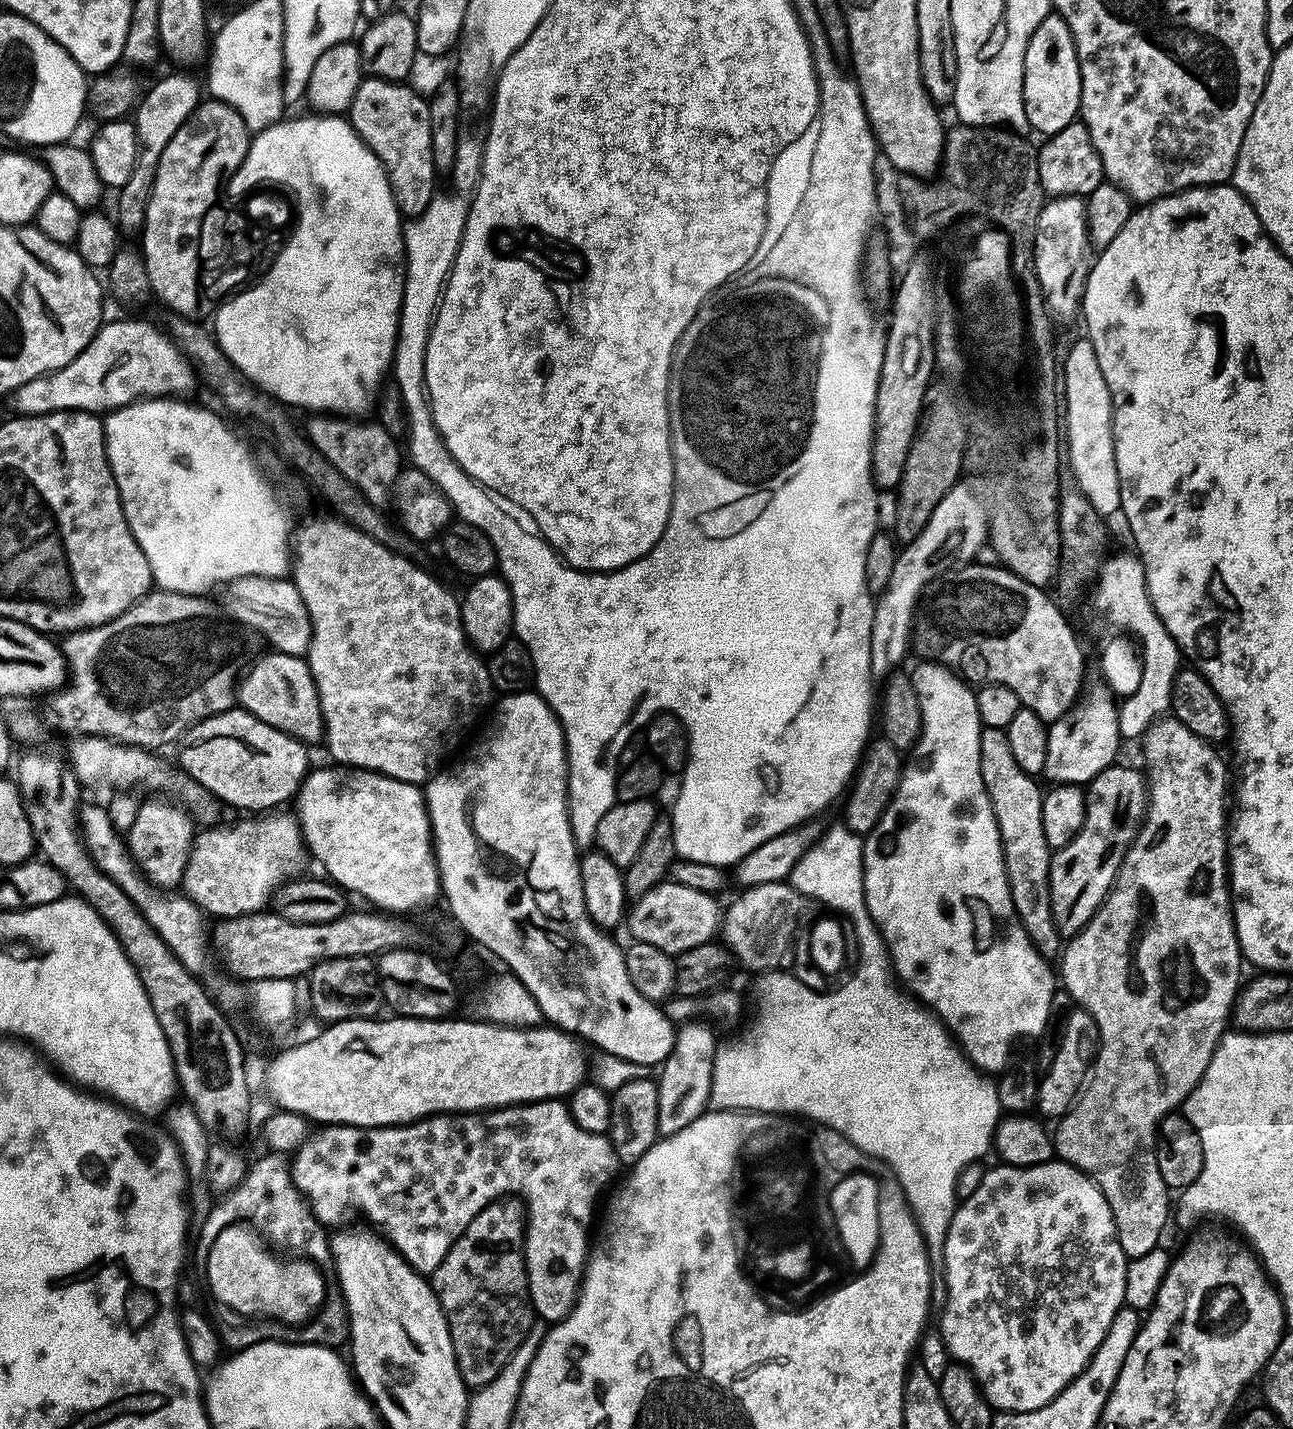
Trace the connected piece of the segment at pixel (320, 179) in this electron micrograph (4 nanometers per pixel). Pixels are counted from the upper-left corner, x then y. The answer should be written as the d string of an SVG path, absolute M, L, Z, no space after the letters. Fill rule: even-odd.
M336 114L307 115L301 120L281 119L268 127L265 132L255 133L251 137L248 153L242 166L238 166L238 170L232 175L231 182L228 183L227 190L243 190L243 188L248 188L248 184L256 184L256 180L284 180L284 184L292 184L292 188L300 192L300 228L296 228L296 236L292 244L288 244L288 252L280 256L280 264L272 268L272 276L268 276L268 280L237 291L216 309L214 335L228 361L248 379L249 384L267 394L273 401L281 405L289 404L292 408L305 408L306 411L312 412L308 414L331 414L336 418L364 418L367 417L364 415L371 408L373 411L377 407L378 393L385 387L396 359L396 337L400 334L400 311L404 305L404 277L406 275L402 224L400 228L402 217L396 209L392 187L388 185L388 173L380 165L380 159L356 135L351 123Z

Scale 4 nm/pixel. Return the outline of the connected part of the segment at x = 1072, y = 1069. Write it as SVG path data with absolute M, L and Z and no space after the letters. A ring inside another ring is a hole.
M1073 1007L1063 1017L1063 1021L1066 1024L1066 1030L1060 1033L1062 1042L1059 1044L1058 1050L1052 1053L1054 1062L1050 1062L1050 1066L1043 1069L1042 1075L1044 1077L1042 1075L1039 1077L1036 1086L1035 1107L1040 1108L1041 1113L1039 1112L1039 1115L1041 1117L1059 1118L1075 1104L1091 1069L1092 1062L1096 1058L1096 1049L1100 1046L1098 1026L1085 1008Z

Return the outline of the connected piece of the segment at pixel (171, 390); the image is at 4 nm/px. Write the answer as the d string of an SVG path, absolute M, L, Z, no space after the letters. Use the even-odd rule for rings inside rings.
M116 320L113 324L105 323L97 332L96 337L89 342L87 348L82 350L82 354L78 354L78 358L74 358L65 368L60 368L56 372L50 372L47 376L39 376L30 382L26 382L21 388L16 389L14 399L16 399L16 412L22 416L45 416L47 412L66 412L75 410L78 412L94 412L97 414L107 413L109 410L125 408L128 404L134 404L149 398L184 398L187 392L195 386L198 381L198 372L191 360L180 349L179 343L171 335L168 336L164 332L159 332L152 324L143 324L142 321L136 320Z

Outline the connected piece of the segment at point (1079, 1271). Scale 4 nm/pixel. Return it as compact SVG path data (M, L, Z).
M1059 1158L1029 1168L989 1167L978 1190L963 1197L956 1211L952 1213L942 1259L944 1259L944 1313L940 1316L940 1332L944 1335L944 1344L948 1347L949 1354L956 1359L953 1361L971 1373L983 1399L987 1403L989 1400L994 1407L1000 1408L996 1410L1003 1410L1005 1413L1033 1412L1051 1402L1087 1366L1088 1359L1096 1353L1102 1338L1106 1338L1106 1330L1110 1330L1114 1314L1118 1314L1125 1307L1124 1291L1129 1257L1124 1255L1118 1242L1110 1206L1089 1176L1085 1176L1073 1164L1065 1164Z

